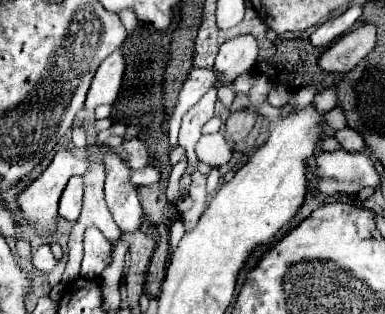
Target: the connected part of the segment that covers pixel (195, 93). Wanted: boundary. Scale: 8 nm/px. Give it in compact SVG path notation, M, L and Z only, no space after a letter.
M194 68L186 76L182 88L178 90L176 106L170 116L170 140L172 140L172 136L178 138L178 128L180 128L182 116L212 88L214 82L216 82L216 72L212 68Z

